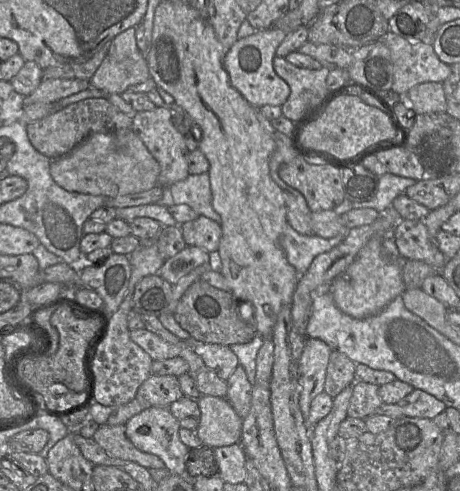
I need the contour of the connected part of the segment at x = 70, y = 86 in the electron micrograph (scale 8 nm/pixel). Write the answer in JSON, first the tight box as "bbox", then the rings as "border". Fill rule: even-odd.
{"bbox":[24,79,90,106],"border":[[[47,79],[30,95],[24,97],[24,106],[30,104],[54,104],[59,100],[89,88],[90,81],[81,79]]]}

